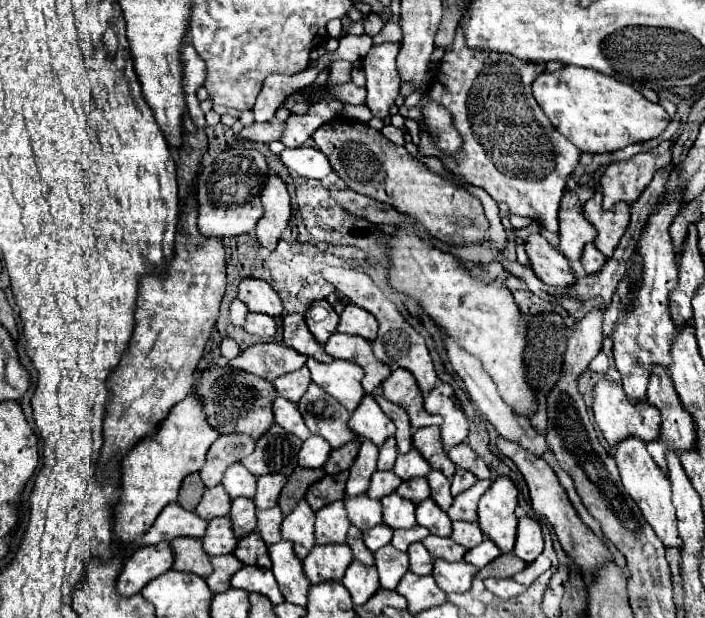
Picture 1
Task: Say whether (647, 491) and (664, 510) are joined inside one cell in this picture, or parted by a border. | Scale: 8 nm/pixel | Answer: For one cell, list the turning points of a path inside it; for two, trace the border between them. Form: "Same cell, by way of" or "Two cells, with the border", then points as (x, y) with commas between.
Same cell, by way of (664, 503)

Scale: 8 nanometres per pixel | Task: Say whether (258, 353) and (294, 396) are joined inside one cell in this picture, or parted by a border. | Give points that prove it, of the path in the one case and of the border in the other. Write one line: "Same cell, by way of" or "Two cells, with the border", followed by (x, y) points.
Two cells, with the border (274, 383), (274, 381), (277, 378), (280, 378), (285, 374), (300, 370), (304, 365), (306, 365)

